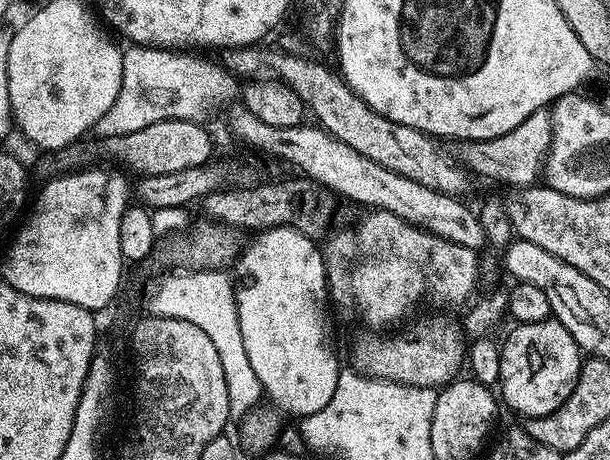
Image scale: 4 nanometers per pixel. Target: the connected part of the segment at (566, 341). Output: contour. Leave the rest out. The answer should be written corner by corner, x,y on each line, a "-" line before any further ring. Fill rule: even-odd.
555,319
525,325
517,324
515,328
516,330
505,341
502,341
498,389
504,392
505,403
514,412
521,413
524,419
545,417
558,407
562,407
562,403
566,403
570,391
574,391
582,364
582,350
570,335
570,331
566,331
564,324

